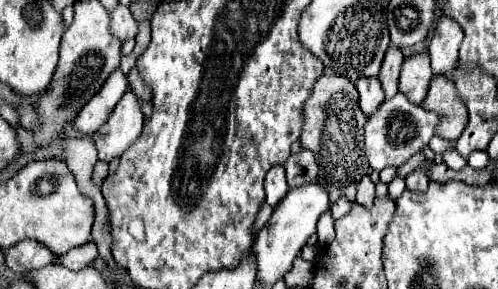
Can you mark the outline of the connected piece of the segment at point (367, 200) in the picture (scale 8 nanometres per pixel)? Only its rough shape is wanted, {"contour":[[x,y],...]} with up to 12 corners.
{"contour":[[368,175],[358,185],[356,203],[372,209],[374,183]]}

